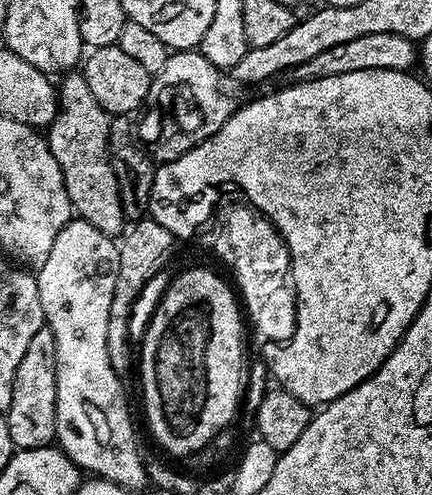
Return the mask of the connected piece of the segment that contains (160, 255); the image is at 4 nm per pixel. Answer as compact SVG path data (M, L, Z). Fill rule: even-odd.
M151 217L137 219L119 236L118 246L118 273L114 281L114 293L110 301L110 321L106 321L106 349L110 353L110 365L119 373L121 377L127 376L127 371L134 367L134 343L132 347L132 339L128 336L128 326L132 323L132 306L136 303L136 298L144 291L144 286L167 265L172 259L172 250L178 246L176 236L170 233L170 229L162 229L162 225L158 225L158 221L154 221Z

